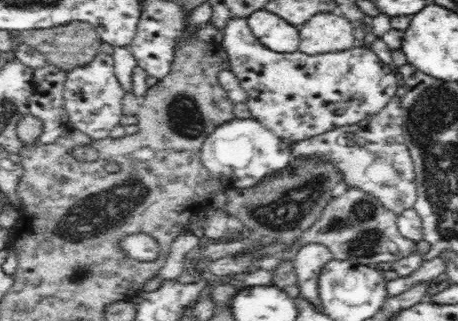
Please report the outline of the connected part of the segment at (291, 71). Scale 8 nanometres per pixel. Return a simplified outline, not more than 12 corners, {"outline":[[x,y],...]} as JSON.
{"outline":[[246,18],[220,48],[252,119],[291,145],[380,113],[369,47],[279,53]]}

